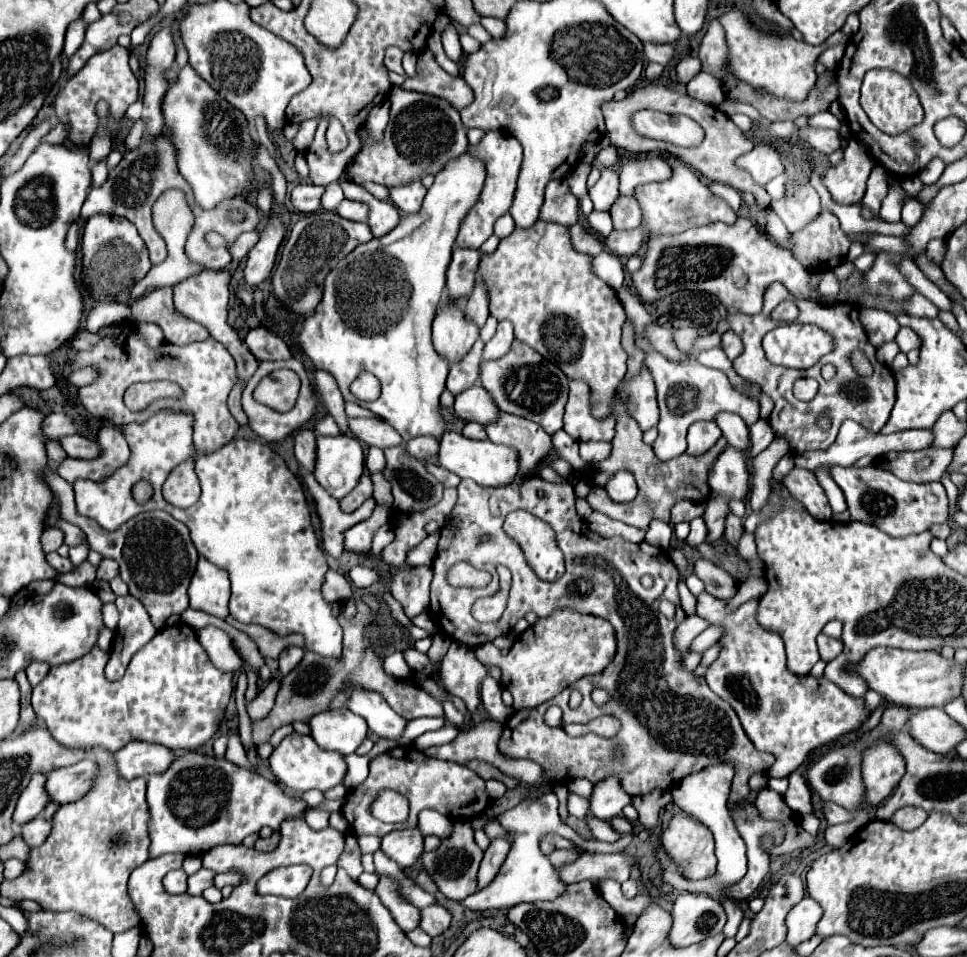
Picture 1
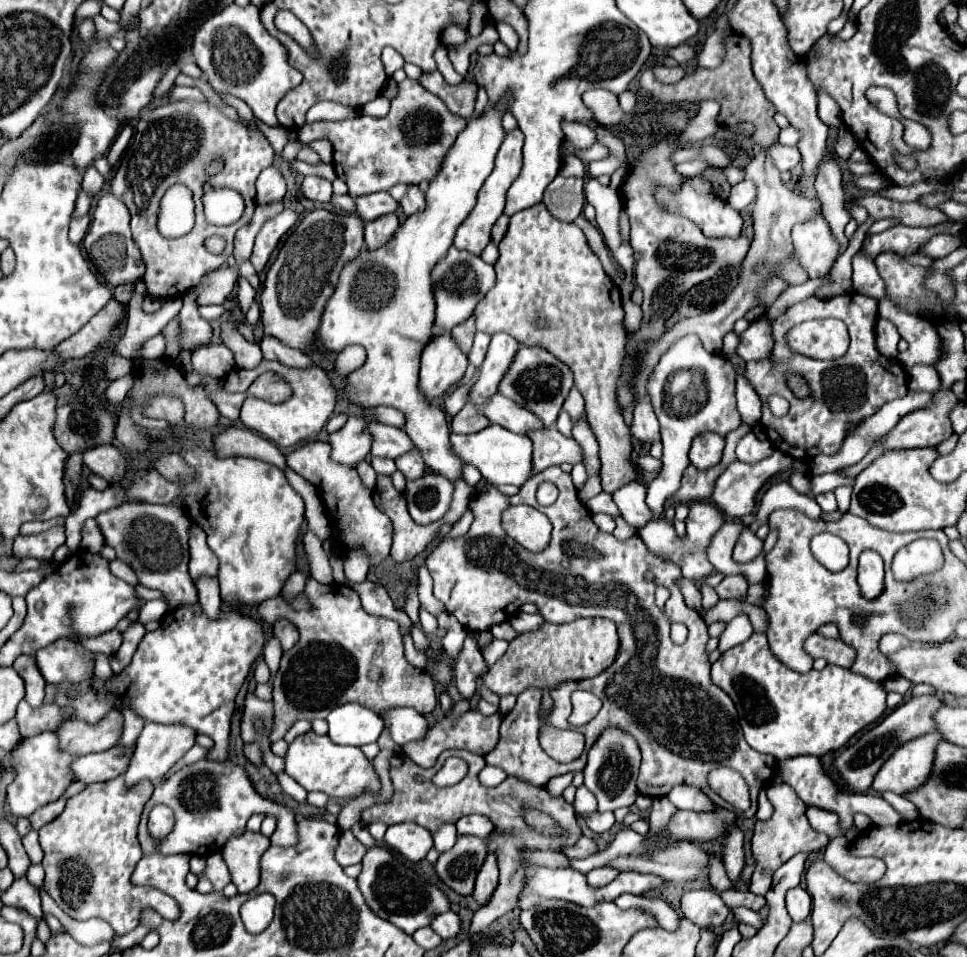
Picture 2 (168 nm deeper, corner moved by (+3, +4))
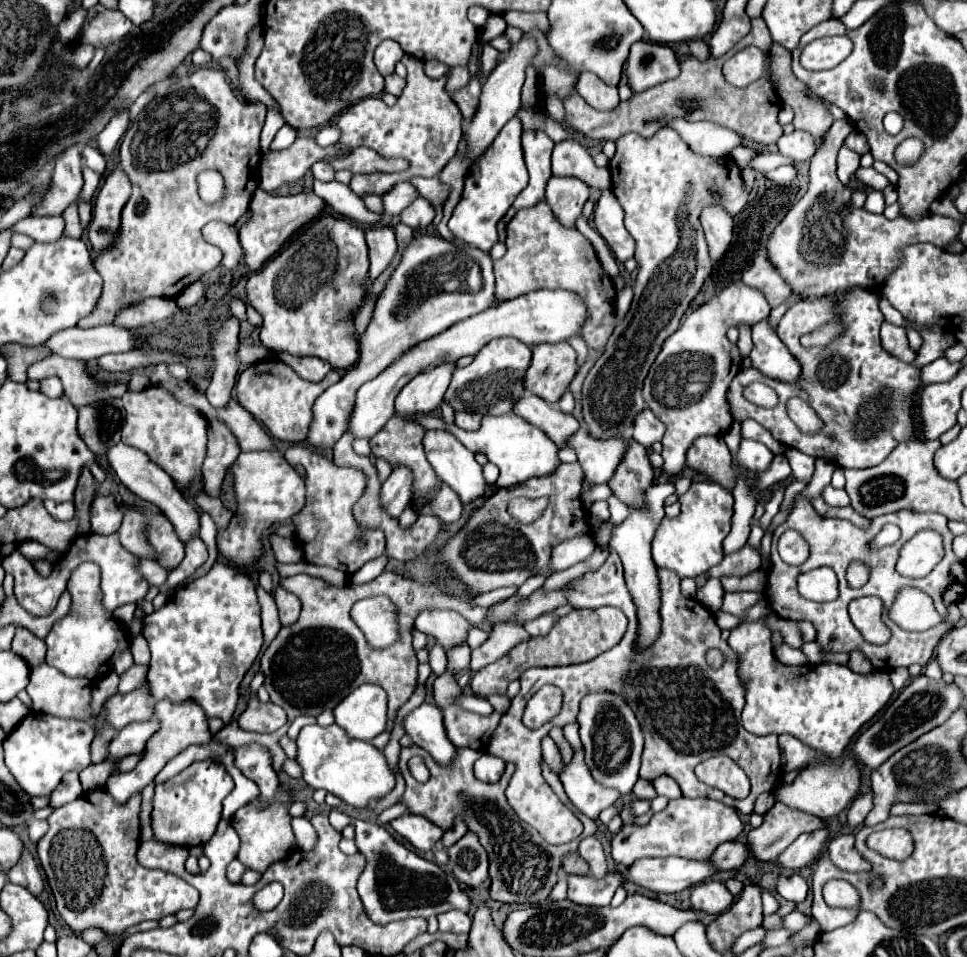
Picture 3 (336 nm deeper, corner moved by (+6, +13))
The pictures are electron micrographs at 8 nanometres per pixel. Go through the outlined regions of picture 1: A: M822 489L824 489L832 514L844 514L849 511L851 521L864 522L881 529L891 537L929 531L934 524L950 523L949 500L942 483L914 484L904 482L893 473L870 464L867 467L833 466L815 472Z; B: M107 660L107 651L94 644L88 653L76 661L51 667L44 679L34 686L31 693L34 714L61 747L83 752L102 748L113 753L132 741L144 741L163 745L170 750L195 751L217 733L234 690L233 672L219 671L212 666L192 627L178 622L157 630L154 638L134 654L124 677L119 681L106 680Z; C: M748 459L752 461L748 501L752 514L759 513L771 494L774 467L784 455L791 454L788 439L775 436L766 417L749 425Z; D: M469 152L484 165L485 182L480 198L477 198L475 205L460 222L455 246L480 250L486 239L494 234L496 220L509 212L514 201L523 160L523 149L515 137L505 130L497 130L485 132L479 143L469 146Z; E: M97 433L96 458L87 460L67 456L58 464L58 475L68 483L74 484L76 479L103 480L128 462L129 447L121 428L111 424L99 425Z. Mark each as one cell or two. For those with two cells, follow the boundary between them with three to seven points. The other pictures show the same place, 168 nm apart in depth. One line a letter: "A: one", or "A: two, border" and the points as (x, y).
A: two, border (829, 468), (828, 473), (840, 489), (847, 509)
B: one
C: two, border (775, 436), (765, 448), (749, 459)
D: one
E: one

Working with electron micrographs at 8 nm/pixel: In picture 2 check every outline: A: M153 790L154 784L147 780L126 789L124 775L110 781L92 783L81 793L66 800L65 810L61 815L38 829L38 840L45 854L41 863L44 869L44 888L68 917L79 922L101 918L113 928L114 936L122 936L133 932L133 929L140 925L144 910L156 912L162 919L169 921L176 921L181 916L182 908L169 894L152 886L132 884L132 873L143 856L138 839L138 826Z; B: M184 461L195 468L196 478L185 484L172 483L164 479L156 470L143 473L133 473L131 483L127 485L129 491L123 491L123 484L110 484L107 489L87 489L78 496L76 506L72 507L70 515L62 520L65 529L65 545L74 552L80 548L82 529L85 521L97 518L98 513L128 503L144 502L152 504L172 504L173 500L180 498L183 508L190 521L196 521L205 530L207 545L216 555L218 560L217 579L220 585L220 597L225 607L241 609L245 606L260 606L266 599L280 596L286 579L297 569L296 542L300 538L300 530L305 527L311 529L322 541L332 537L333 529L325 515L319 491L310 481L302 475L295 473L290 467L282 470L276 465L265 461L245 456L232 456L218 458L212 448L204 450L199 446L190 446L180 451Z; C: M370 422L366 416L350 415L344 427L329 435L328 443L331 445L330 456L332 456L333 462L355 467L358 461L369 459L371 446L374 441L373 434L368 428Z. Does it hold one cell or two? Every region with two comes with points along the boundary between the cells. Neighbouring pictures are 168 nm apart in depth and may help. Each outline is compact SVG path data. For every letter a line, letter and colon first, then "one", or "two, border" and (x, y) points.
A: one
B: two, border (284, 470), (287, 482), (303, 500), (304, 526)
C: one

